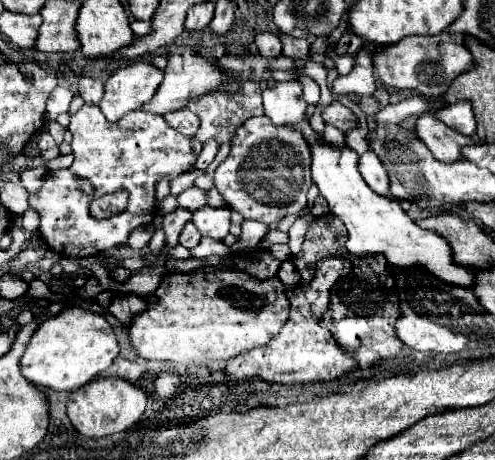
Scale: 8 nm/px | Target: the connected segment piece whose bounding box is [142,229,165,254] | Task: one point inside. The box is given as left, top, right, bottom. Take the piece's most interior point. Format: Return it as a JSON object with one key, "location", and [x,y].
{"location":[156,243]}

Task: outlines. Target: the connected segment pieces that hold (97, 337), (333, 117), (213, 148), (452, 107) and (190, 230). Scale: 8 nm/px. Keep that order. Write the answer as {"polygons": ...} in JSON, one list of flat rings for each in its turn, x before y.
{"polygons":[[[67,308,41,322,33,332,21,358,21,372,35,386,51,390,77,390,91,382,99,372,107,370,117,356,119,344,115,332,103,316,81,308]],[[337,100,323,108,323,120,329,122,329,124,333,124,333,126,337,126,343,132,359,128,359,118,353,114,353,110,349,110,347,106,343,106]],[[207,140,205,144,203,144,203,150,201,150,201,154,199,154,199,158,197,158,197,164,195,164,195,168,197,170,205,170,211,162,213,162,213,158,215,158,215,154,217,154,217,144,215,142,211,142,211,140]],[[447,102,445,108,437,108,437,112,433,112,433,116,439,118,449,128,457,130,459,134,471,136,475,132,475,116,467,102,457,102,457,104]],[[191,222,185,224,185,228,181,232,181,238,179,238,179,244,191,250,191,248,195,248,199,244,199,240,201,240,201,234,197,232,197,228]]]}

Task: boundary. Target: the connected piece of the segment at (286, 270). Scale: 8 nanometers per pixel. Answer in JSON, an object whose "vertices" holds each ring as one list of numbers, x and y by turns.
{"vertices":[[291,260,281,262,281,268,279,268,279,274,277,276,289,288,293,288,293,286,297,286,301,282,301,274,299,274,299,270,295,268,295,264]]}

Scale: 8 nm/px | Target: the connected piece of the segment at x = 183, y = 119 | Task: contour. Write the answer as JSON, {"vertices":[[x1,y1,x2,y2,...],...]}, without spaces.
{"vertices":[[187,108,183,110,175,110,171,114,165,114,163,116,167,124,171,124,171,128,175,128,177,132,185,134,185,136,193,136,199,128,199,120,197,116,193,116,193,112,189,112]]}

